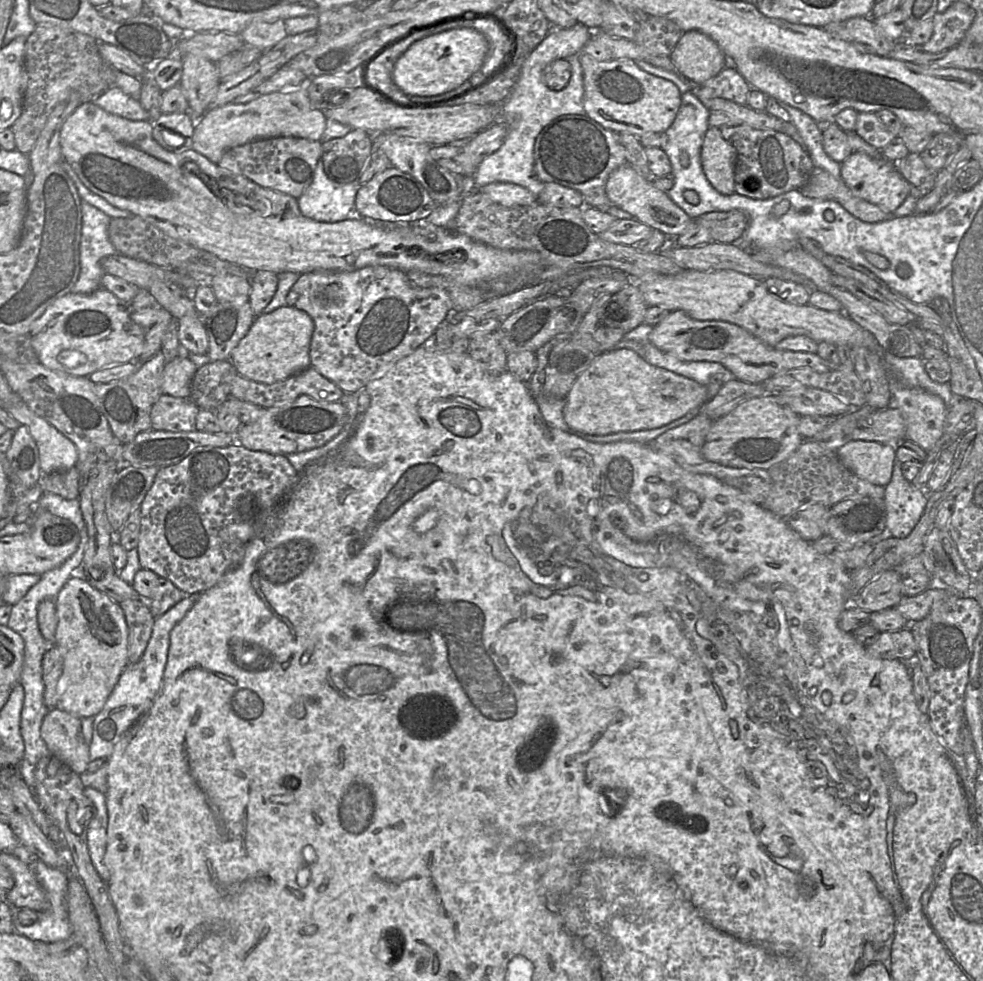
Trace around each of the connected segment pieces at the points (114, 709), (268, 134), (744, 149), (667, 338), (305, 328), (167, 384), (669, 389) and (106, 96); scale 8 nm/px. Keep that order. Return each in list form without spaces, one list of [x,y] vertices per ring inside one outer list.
[[[198,594],[184,595],[177,604],[155,618],[152,633],[142,657],[138,662],[127,665],[102,710],[93,717],[92,741],[89,744],[91,760],[107,759],[121,735],[152,705],[163,682],[170,644],[170,632],[193,607],[197,596]]]
[[[300,85],[295,89],[262,95],[248,103],[231,102],[207,110],[196,122],[191,148],[217,164],[228,149],[258,139],[296,137],[320,141],[326,120],[324,112],[312,105],[307,85]]]
[[[747,125],[720,127],[722,137],[737,150],[734,189],[751,199],[774,198],[791,190],[800,190],[809,180],[814,165],[802,145],[785,133],[755,129]]]
[[[681,310],[670,312],[659,324],[653,326],[649,341],[662,352],[685,362],[720,363],[735,379],[753,384],[761,384],[783,371],[795,368],[810,368],[818,373],[831,370],[817,353],[777,350],[740,326],[724,321],[694,320]]]
[[[291,306],[261,313],[231,352],[230,361],[237,373],[255,382],[272,384],[287,379],[311,366],[309,348],[313,330],[312,318]]]
[[[177,356],[164,367],[163,376],[163,394],[190,398],[191,384],[197,366],[189,358],[181,358]]]
[[[613,348],[598,354],[576,379],[566,396],[564,420],[572,430],[587,435],[656,429],[702,406],[708,401],[707,391],[707,386],[647,363],[632,349]]]
[[[110,86],[92,102],[106,112],[121,116],[128,120],[150,120],[149,113],[143,109],[140,101],[125,94],[117,86]]]

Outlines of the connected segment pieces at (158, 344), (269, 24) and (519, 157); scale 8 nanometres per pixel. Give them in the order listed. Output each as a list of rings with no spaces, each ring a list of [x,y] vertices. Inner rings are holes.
[[[154,304],[132,312],[131,319],[144,330],[143,348],[135,362],[145,362],[161,351],[164,333],[173,316],[161,305]]]
[[[284,20],[252,21],[239,34],[245,44],[266,51],[275,46],[286,35]]]
[[[578,22],[567,29],[553,28],[525,59],[512,92],[502,103],[500,120],[508,127],[507,137],[502,146],[486,157],[475,171],[473,192],[479,192],[481,187],[495,182],[522,186],[535,196],[542,191],[544,183],[536,177],[534,170],[535,141],[540,132],[556,118],[569,114],[586,115],[584,77],[579,54],[592,33],[592,29]],[[558,59],[567,59],[570,63],[571,78],[564,89],[554,91],[544,83],[543,70]]]

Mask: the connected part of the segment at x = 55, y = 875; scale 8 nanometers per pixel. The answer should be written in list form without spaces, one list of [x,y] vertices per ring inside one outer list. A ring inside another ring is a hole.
[[[33,856],[31,863],[27,863],[34,871],[38,882],[45,890],[48,900],[48,908],[44,911],[38,912],[38,919],[31,925],[22,925],[17,917],[18,911],[21,908],[11,906],[11,914],[15,932],[21,934],[28,939],[36,942],[54,943],[68,939],[72,932],[72,926],[69,921],[68,908],[67,908],[67,894],[68,894],[68,876],[63,870],[53,868],[39,859],[37,856]]]

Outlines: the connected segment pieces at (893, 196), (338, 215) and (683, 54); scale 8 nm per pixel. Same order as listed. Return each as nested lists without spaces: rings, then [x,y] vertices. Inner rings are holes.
[[[853,152],[841,163],[840,175],[855,196],[878,206],[888,214],[893,214],[911,194],[911,185],[892,162],[872,158],[862,152]]]
[[[319,159],[310,185],[297,198],[303,216],[319,222],[333,223],[348,219],[355,214],[355,199],[359,181],[338,183],[331,180]]]
[[[698,30],[684,32],[669,57],[676,72],[694,85],[702,85],[727,66],[718,44]]]

